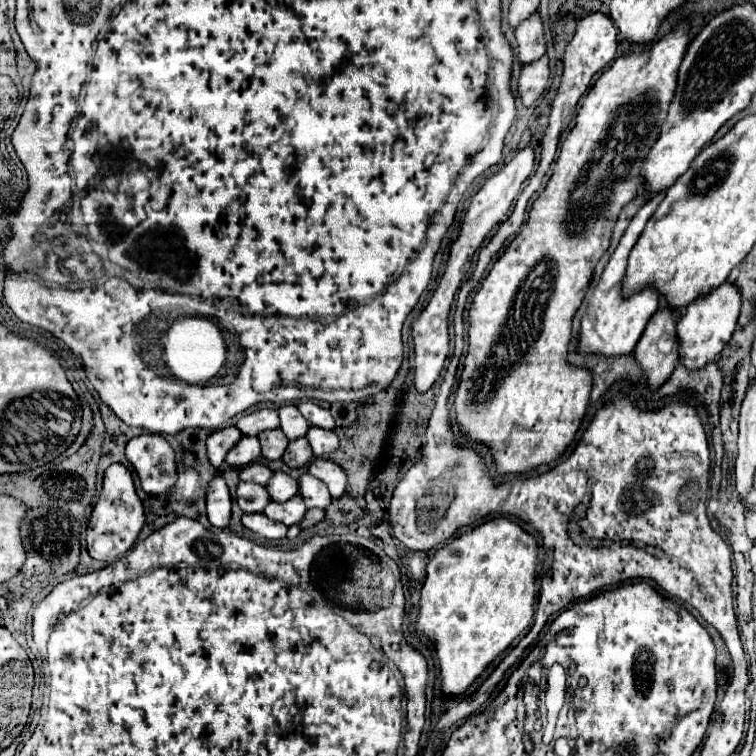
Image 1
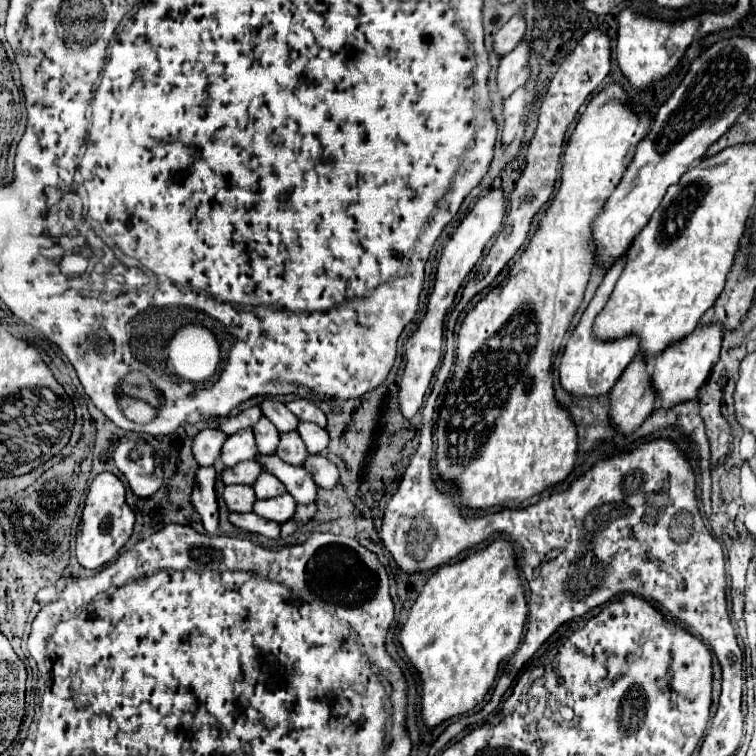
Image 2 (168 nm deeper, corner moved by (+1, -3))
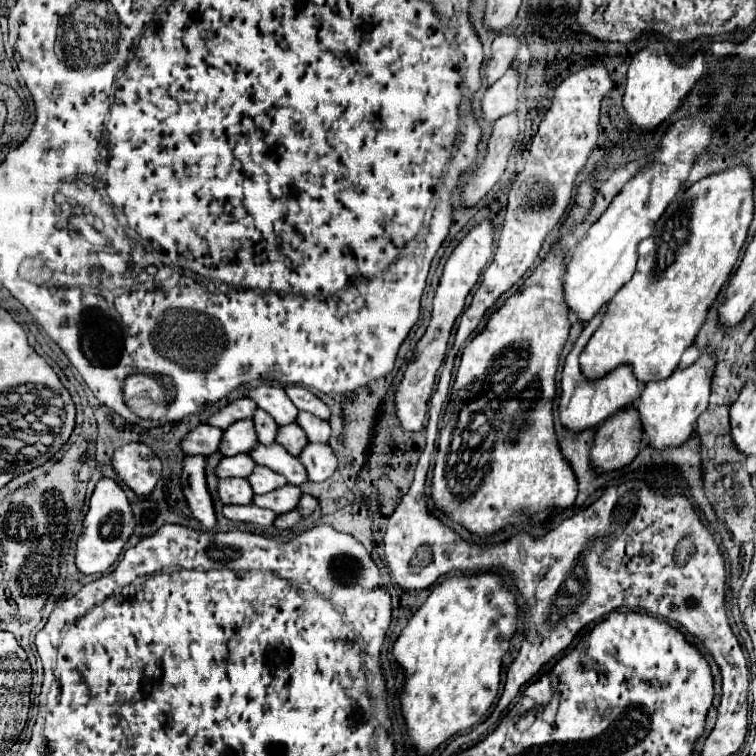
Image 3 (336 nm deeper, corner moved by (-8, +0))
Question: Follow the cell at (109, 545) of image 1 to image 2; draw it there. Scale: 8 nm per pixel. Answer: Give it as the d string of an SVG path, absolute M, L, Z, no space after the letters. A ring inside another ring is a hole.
M112 472L98 474L90 484L90 490L86 494L86 506L82 512L80 532L76 538L76 560L82 568L96 570L106 566L108 562L112 562L112 558L118 556L120 548L128 542L134 528L134 512L128 508L124 494L124 484Z

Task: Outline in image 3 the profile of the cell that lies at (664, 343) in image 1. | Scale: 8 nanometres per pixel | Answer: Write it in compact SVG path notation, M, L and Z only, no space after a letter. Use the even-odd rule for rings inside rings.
M625 407L601 423L591 449L591 465L595 473L621 469L633 461L647 443L637 407Z

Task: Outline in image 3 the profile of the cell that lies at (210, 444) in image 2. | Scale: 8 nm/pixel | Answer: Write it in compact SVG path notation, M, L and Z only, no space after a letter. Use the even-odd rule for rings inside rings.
M199 425L183 441L183 451L187 455L213 455L219 449L219 443L223 439L223 431L213 425Z

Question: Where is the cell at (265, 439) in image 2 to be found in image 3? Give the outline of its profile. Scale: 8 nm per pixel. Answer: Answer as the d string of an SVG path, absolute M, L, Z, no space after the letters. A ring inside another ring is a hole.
M257 409L257 415L253 415L253 421L255 421L255 429L257 429L259 441L263 445L275 443L275 437L277 437L277 431L279 431L279 425L275 423L275 419L269 413Z

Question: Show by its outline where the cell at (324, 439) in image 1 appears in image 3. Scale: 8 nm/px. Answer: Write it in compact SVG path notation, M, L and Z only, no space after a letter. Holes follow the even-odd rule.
M301 411L297 417L297 423L303 427L303 431L307 433L311 443L329 443L329 437L331 437L329 421L321 421L315 415Z

